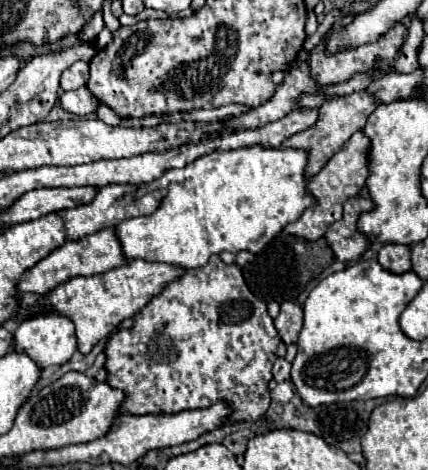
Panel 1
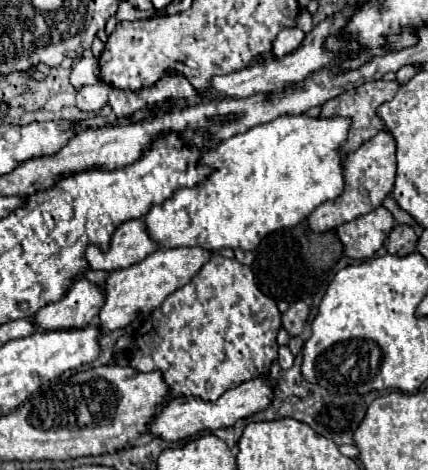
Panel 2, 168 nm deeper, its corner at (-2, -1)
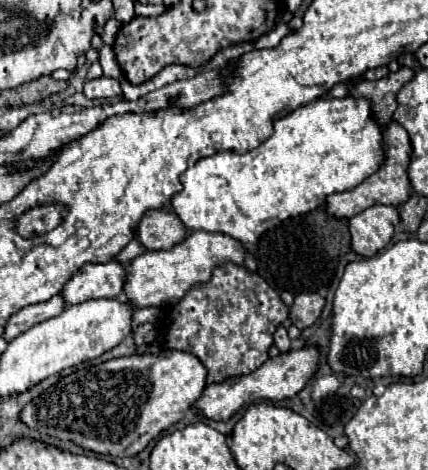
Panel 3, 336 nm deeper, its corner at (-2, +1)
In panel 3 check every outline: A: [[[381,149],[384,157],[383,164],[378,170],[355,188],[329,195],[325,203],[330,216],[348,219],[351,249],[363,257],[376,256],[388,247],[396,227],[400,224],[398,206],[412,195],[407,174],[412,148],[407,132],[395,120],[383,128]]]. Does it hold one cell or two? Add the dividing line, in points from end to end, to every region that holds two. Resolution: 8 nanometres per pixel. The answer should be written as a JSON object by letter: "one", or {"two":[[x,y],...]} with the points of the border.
{"A":{"two":[[397,207],[390,204],[377,203],[348,219]]}}

